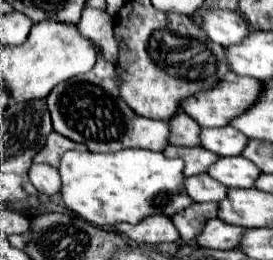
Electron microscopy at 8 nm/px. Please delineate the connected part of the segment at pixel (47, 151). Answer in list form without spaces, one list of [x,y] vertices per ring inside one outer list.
[[[51,132],[47,136],[45,146],[41,148],[41,152],[37,152],[37,156],[33,160],[35,162],[45,162],[45,164],[51,164],[51,166],[57,168],[63,152],[67,152],[67,150],[87,150],[87,146],[85,144],[77,144],[77,142],[65,138],[61,134],[57,134],[57,132]]]

